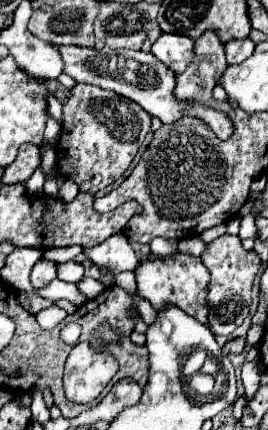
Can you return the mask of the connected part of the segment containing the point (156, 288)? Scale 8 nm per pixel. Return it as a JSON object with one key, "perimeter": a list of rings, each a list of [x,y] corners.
{"perimeter":[[[175,252],[169,256],[143,256],[141,264],[135,268],[137,278],[137,290],[139,294],[153,304],[155,310],[159,310],[163,304],[175,304],[183,312],[191,314],[199,322],[207,324],[207,302],[205,302],[205,288],[209,282],[209,272],[203,266],[201,258]]]}

